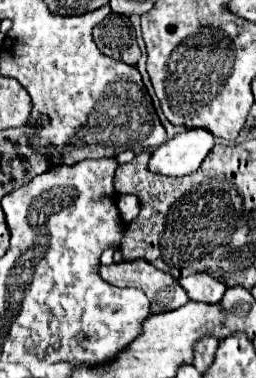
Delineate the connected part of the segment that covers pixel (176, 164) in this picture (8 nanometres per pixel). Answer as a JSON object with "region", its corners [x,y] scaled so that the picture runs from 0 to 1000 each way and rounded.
{"region":[[[719,344],[594,402],[578,450],[633,466],[727,466],[781,444],[828,386],[836,360],[813,344]]]}

